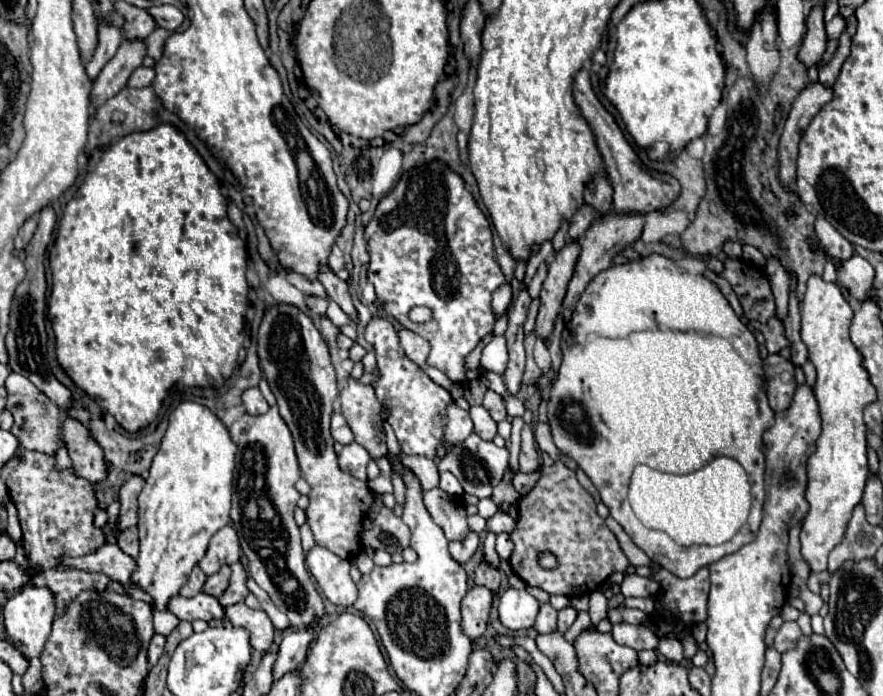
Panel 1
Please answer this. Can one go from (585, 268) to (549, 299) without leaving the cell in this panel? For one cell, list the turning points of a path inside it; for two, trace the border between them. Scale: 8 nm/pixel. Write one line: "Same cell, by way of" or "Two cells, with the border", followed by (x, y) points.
Two cells, with the border (561, 313), (561, 308), (567, 293), (568, 283), (570, 282), (570, 279), (572, 279), (572, 277), (574, 276), (575, 266), (580, 254), (579, 242)

